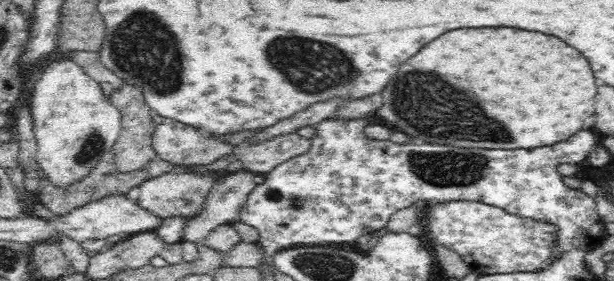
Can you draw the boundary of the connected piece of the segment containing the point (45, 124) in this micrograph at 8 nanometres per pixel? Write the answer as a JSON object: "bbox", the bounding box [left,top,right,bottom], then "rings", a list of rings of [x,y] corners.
{"bbox":[31,60,122,191],"rings":[[[69,60],[53,62],[45,68],[32,91],[31,111],[36,137],[36,167],[42,174],[42,180],[56,191],[69,190],[73,184],[85,179],[100,157],[112,151],[120,133],[122,119],[119,110],[103,94],[100,84],[89,81],[83,70]]]}

